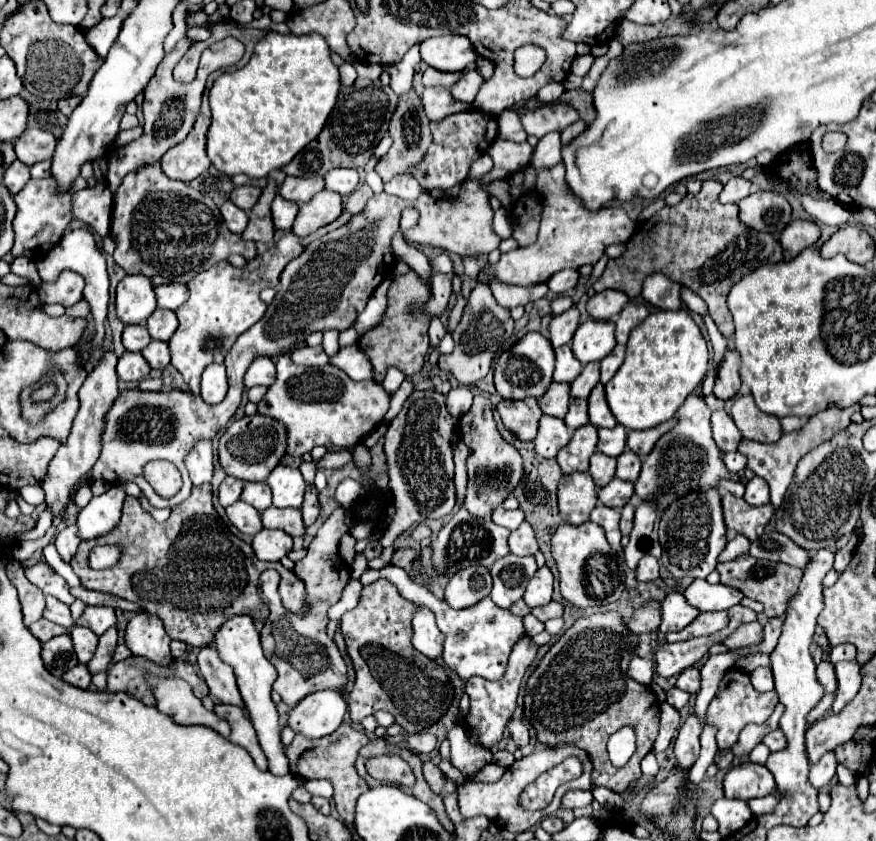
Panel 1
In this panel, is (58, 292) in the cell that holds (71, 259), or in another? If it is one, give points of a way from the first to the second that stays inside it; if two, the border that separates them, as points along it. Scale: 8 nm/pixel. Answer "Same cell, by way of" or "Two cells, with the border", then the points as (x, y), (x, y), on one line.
Two cells, with the border (43, 283), (53, 284), (60, 278), (63, 271), (74, 271), (82, 275), (82, 278), (85, 280), (84, 299)

